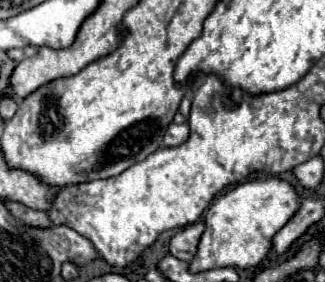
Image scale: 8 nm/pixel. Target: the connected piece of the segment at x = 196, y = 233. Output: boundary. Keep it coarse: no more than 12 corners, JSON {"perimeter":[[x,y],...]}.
{"perimeter":[[198,221],[176,233],[170,253],[192,261],[204,223]]}

